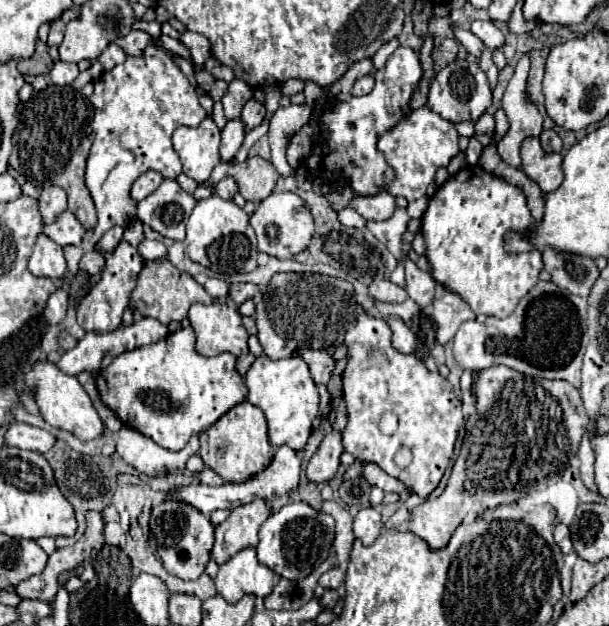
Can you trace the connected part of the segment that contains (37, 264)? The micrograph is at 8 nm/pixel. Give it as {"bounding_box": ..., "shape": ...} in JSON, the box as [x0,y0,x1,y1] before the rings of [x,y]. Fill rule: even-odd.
{"bounding_box":[28,235,66,281],"shape":[[[38,235],[34,251],[28,261],[28,269],[36,277],[48,277],[52,281],[62,279],[66,273],[66,261],[64,261],[62,247],[54,243],[50,237]]]}

